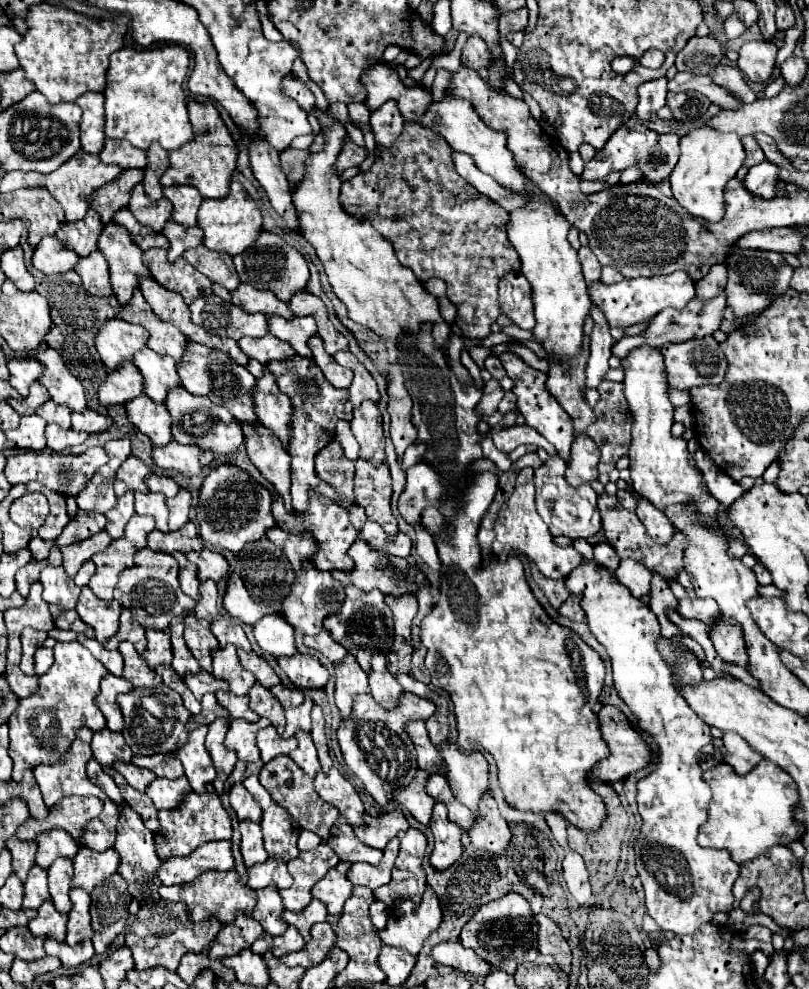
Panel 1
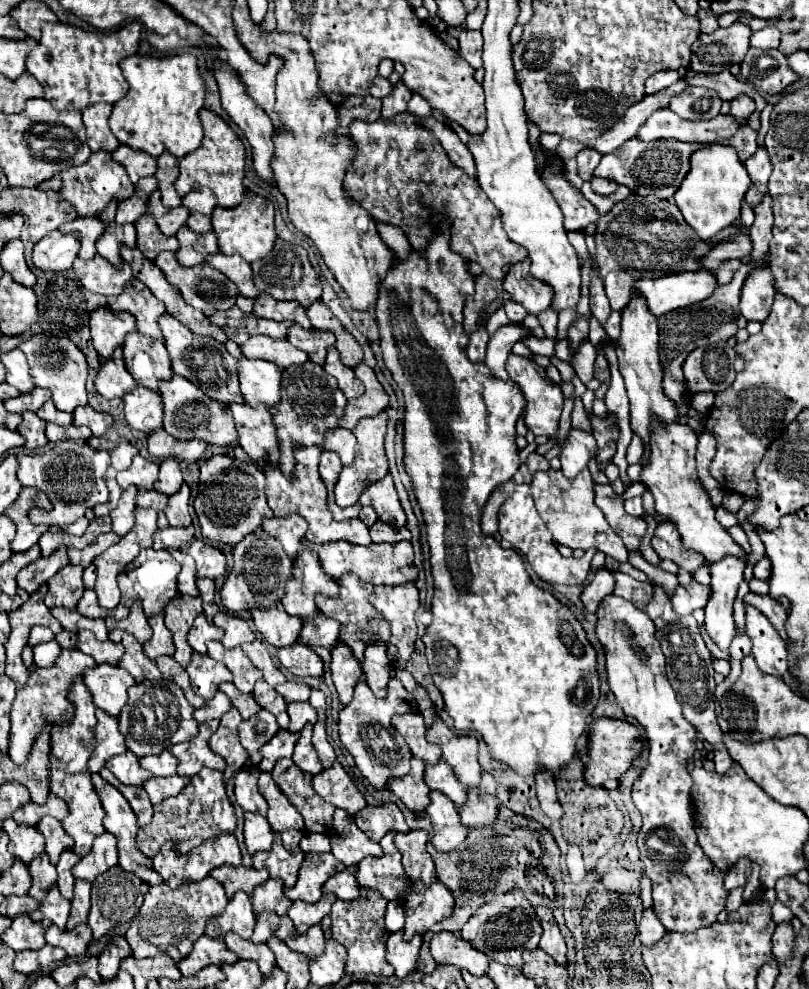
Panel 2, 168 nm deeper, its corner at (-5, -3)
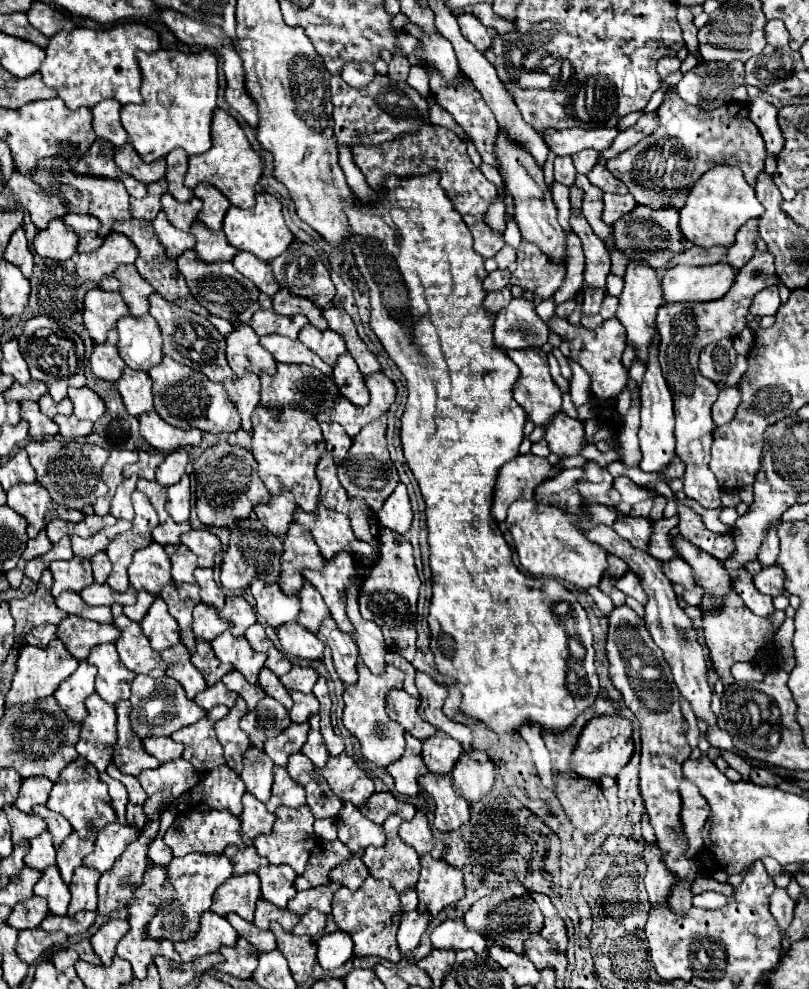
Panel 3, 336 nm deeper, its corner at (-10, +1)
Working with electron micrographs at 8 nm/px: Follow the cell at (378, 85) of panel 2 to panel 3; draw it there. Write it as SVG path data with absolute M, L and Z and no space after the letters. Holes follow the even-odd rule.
M349 62L345 64L345 68L341 70L341 78L351 84L351 86L367 86L371 82L371 78L375 76L375 68L371 64L357 64L357 62Z

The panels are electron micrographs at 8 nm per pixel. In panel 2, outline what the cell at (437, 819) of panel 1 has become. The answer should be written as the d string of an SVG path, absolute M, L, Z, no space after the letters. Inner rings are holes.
M432 792L430 800L432 804L428 806L426 814L430 816L434 828L432 844L440 852L452 852L466 840L468 828L460 824L458 808L442 792Z

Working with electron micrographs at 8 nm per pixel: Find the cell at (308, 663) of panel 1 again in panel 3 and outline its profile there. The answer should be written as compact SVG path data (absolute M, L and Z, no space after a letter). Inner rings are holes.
M297 622L283 624L283 628L277 628L277 636L279 636L281 648L287 656L319 660L323 654L321 638L317 634L309 632L307 628L301 628Z

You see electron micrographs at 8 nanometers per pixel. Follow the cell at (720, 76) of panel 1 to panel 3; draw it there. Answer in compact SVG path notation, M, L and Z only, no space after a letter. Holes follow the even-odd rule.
M763 98L751 100L749 108L751 108L751 122L759 128L761 136L765 140L765 146L767 146L767 154L777 158L785 144L781 128L777 124L777 108Z

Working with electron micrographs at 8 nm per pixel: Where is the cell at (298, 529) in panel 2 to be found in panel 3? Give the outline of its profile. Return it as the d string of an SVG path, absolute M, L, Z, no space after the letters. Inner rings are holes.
M281 490L279 494L271 496L269 502L253 506L253 512L265 524L265 528L269 528L269 532L273 532L275 536L285 536L289 524L293 522L295 508L297 502L293 500L293 496L287 490Z

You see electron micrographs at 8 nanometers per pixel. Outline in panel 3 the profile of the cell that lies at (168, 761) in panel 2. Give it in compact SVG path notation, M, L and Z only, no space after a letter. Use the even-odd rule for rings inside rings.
M151 736L149 740L143 740L143 746L159 762L169 762L169 760L181 758L183 748L185 748L181 742L175 742L173 738L157 738L157 736Z

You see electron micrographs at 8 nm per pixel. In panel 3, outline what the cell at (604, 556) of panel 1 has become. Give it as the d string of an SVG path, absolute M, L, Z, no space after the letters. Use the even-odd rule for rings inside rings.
M627 572L625 576L621 576L619 580L617 580L617 584L615 584L623 594L627 594L627 596L633 596L639 604L647 604L647 596L645 596L645 592L643 592L643 588L639 586L639 580L637 580L637 576L633 574L633 572Z

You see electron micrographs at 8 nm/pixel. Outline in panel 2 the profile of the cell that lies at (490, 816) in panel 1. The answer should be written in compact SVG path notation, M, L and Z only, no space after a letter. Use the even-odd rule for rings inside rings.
M484 772L480 786L468 790L468 804L458 812L466 828L492 828L498 816L498 808L496 780L492 774Z

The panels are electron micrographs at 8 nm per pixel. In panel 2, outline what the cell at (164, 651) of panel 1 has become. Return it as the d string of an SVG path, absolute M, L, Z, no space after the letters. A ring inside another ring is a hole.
M152 616L148 618L152 626L152 640L144 646L144 652L148 658L158 658L158 656L172 656L174 644L172 644L172 632L164 626L164 616Z

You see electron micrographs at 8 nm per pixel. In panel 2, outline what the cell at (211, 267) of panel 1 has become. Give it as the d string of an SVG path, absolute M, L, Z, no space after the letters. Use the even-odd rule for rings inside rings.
M216 252L216 254L208 256L206 264L210 264L212 268L218 268L220 272L224 272L224 276L228 276L228 280L232 280L238 286L242 296L256 298L260 294L260 290L254 286L250 264L240 260L240 256L236 256L236 254L226 256L222 252Z

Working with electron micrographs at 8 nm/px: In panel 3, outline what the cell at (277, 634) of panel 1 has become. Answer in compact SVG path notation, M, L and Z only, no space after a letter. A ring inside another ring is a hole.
M253 580L251 594L255 598L257 614L273 628L279 628L285 622L297 620L299 598L285 596L279 584L265 584L263 580Z

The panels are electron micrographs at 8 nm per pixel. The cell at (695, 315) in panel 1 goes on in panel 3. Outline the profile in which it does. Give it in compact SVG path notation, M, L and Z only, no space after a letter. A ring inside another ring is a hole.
M755 252L753 260L749 260L735 278L735 284L731 290L713 302L693 302L693 304L663 304L657 312L657 332L661 336L661 348L659 348L659 362L663 368L663 376L669 384L669 390L673 394L675 404L675 436L677 436L677 456L685 462L687 470L683 476L685 488L683 492L687 498L697 500L703 508L715 510L721 508L721 488L717 486L717 480L713 472L709 470L711 460L711 442L713 442L713 430L715 424L711 420L711 406L717 400L719 388L713 380L701 376L699 372L699 352L713 340L723 338L737 338L747 320L747 312L751 306L751 300L757 292L761 292L767 286L779 284L779 278L775 274L773 256L769 252Z

